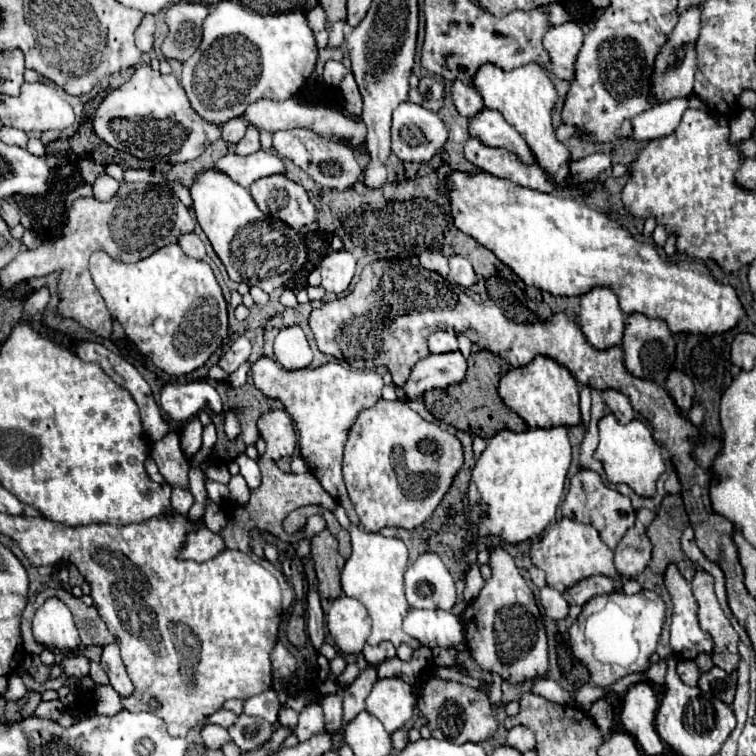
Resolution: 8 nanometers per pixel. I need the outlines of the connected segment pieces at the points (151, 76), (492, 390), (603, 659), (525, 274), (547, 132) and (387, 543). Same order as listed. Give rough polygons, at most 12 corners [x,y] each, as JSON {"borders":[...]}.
{"borders":[[[150,64],[100,102],[94,132],[168,164],[222,136]],[[468,358],[466,378],[424,392],[424,404],[454,428],[492,438],[526,422],[496,392],[502,358]],[[656,592],[604,594],[570,628],[574,656],[606,686],[648,670]],[[454,172],[454,224],[528,286],[616,292],[674,334],[746,318],[580,200]],[[534,62],[484,64],[474,88],[522,134],[540,168],[568,178],[550,110],[558,96]],[[342,506],[352,556],[342,590],[374,622],[368,644],[420,642],[402,630],[408,550],[400,538],[364,532]]]}

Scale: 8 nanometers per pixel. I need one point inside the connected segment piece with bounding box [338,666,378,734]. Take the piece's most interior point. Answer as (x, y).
(354, 696)

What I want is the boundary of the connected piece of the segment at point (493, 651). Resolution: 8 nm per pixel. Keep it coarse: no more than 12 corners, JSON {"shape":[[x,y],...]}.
{"shape":[[514,558],[460,616],[472,658],[506,680],[548,672],[542,614]]}

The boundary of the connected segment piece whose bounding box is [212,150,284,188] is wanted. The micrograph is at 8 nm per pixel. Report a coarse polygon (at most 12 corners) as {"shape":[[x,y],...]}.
{"shape":[[264,150],[222,156],[212,168],[242,188],[284,172],[280,158]]}

